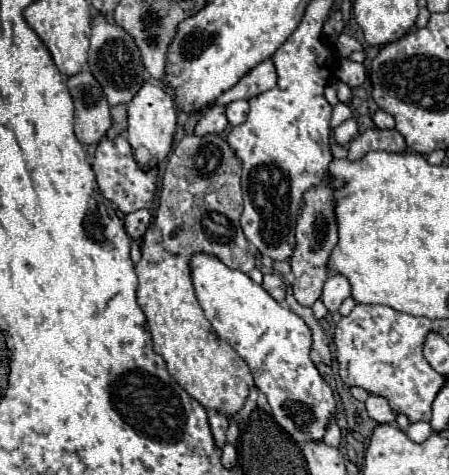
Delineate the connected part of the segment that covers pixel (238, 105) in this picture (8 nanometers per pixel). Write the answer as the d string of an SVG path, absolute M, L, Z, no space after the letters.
M232 101L226 105L226 117L230 125L242 125L248 117L248 101Z

